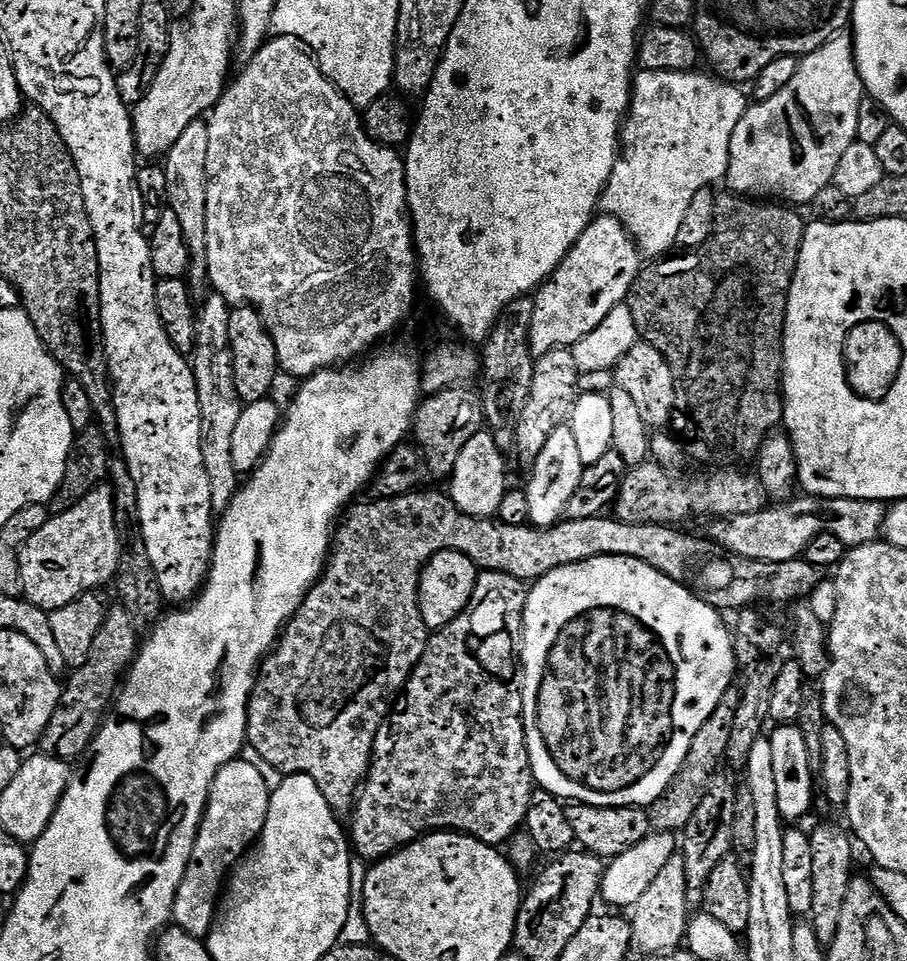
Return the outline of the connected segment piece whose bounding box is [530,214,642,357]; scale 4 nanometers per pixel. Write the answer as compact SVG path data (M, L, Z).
M607 214L597 215L556 273L535 293L534 322L530 332L533 356L544 356L555 348L571 348L586 338L614 306L627 301L628 291L642 271L640 260L642 253L622 222Z

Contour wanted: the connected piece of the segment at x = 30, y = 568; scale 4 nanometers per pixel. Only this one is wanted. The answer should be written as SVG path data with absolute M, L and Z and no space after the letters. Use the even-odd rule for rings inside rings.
M108 486L98 487L86 494L86 498L82 498L82 502L70 510L55 513L20 551L20 587L23 599L50 614L74 602L85 592L96 592L103 584L111 585L120 570L120 531L122 528L116 519L116 494Z

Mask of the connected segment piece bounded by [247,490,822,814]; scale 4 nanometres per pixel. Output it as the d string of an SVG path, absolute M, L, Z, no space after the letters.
M424 491L379 498L373 504L357 503L347 513L348 521L346 516L335 533L334 547L324 573L288 621L275 649L264 657L248 703L247 743L250 748L280 774L301 772L314 778L318 790L322 790L322 798L326 798L337 814L351 813L372 764L376 735L428 648L430 629L420 613L420 575L439 552L461 552L475 562L477 569L510 574L525 582L541 580L562 566L586 562L590 558L634 558L666 574L666 578L678 582L721 614L739 613L749 606L759 605L756 604L759 600L773 600L785 606L804 602L822 583L821 569L803 558L777 564L744 560L718 550L711 539L702 540L688 532L680 532L684 530L670 524L631 524L601 514L577 520L565 518L553 528L534 528L531 523L507 525L499 518L468 516L458 510L452 497L443 491Z

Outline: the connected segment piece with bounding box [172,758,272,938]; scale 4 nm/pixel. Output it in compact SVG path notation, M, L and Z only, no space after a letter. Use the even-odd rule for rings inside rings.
M244 759L232 760L226 766L222 766L222 770L218 770L208 795L208 805L196 835L194 850L190 854L186 874L182 878L182 886L178 886L178 894L172 907L172 920L175 927L186 930L186 934L191 936L207 937L208 932L212 929L212 923L216 921L220 897L226 887L226 877L259 840L266 826L266 814L270 810L270 798L272 797L270 783L268 784L267 778L250 761Z

